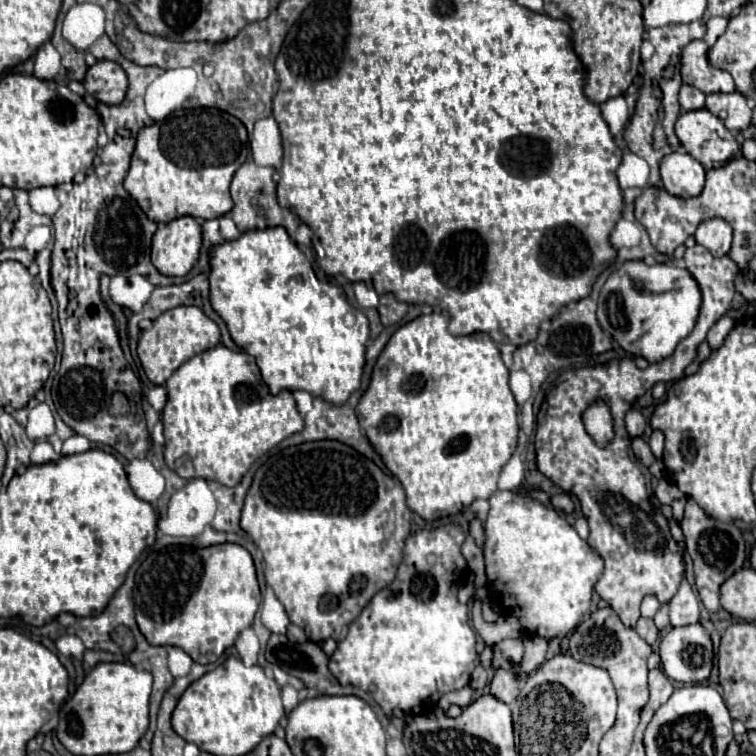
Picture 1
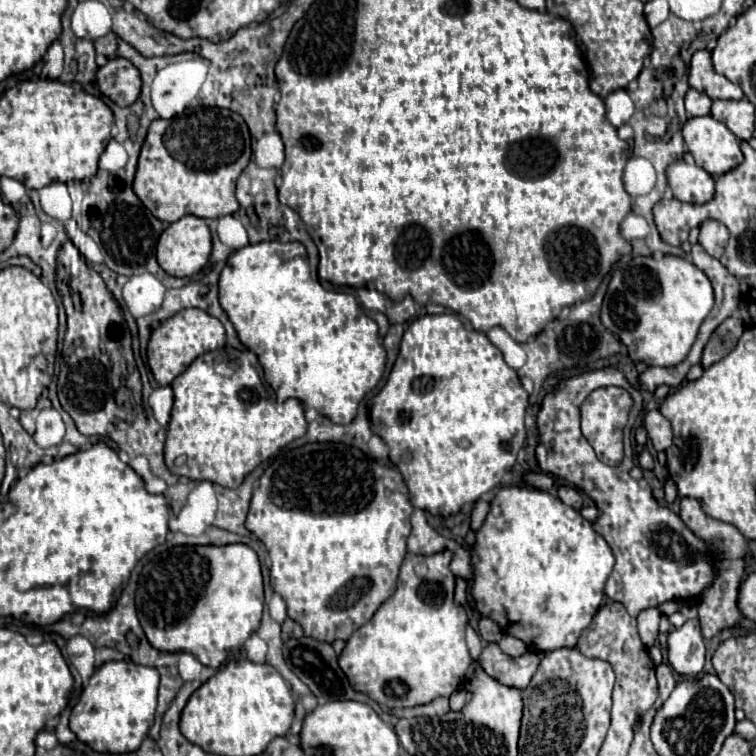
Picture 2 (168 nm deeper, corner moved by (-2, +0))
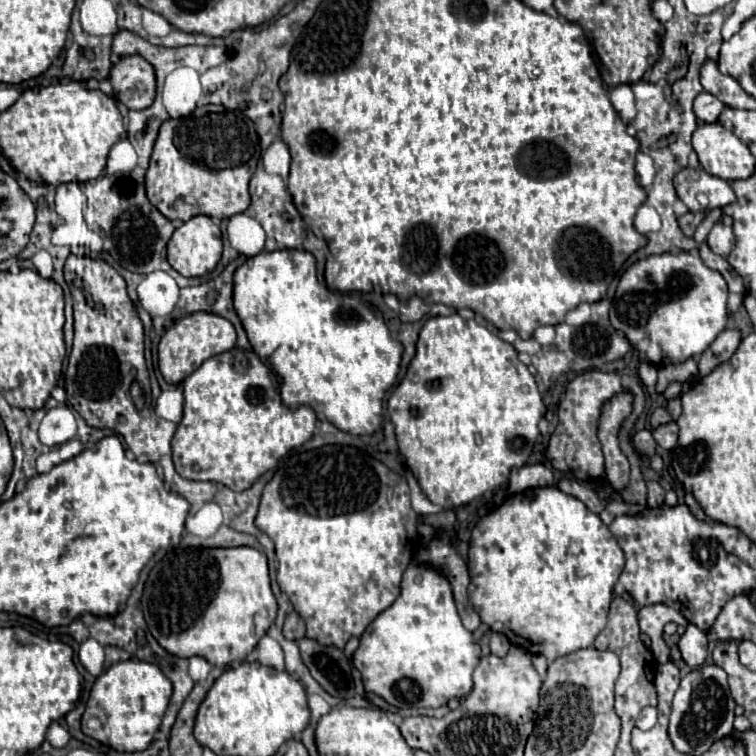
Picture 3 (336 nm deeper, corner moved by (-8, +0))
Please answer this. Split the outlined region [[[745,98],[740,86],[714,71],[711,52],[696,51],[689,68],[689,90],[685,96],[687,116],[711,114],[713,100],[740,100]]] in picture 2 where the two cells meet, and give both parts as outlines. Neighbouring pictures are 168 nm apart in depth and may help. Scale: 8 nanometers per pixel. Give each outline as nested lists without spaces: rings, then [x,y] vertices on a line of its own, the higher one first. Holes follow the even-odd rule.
[[[696,51],[689,68],[689,88],[705,93],[712,100],[740,100],[745,98],[740,86],[714,71],[711,52]]]
[[[689,88],[685,96],[685,110],[687,111],[687,116],[691,117],[701,117],[704,115],[711,114],[713,100],[705,95],[705,93],[700,93],[696,89]]]

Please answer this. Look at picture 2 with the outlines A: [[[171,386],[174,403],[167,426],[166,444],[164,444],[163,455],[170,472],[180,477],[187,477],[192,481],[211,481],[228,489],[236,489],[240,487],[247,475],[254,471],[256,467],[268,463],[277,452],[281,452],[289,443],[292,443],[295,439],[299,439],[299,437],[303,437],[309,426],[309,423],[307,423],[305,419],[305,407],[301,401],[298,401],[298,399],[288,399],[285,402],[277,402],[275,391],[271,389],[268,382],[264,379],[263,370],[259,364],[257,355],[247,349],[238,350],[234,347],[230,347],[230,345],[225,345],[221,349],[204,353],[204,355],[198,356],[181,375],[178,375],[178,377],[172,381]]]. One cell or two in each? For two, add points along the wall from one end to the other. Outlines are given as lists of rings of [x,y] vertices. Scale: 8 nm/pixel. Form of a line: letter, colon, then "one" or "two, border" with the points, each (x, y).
A: one

